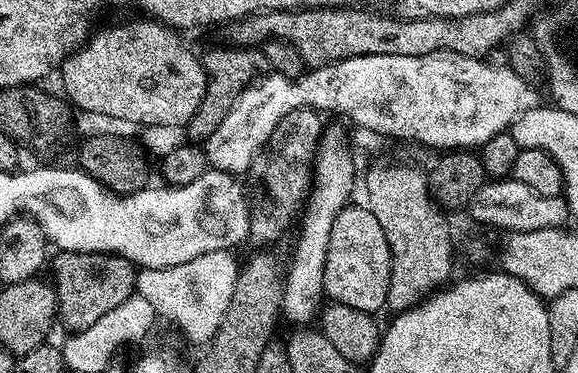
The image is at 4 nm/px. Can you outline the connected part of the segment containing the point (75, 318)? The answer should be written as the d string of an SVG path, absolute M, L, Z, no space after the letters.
M64 251L56 254L58 257L51 261L51 269L53 265L53 279L51 278L51 286L57 296L57 316L60 324L65 324L69 331L86 329L91 327L91 323L95 323L95 319L99 319L99 315L107 315L107 311L111 311L111 307L119 307L119 303L123 303L123 299L134 296L135 293L135 266L132 261L126 257L118 257L112 253L66 253Z

